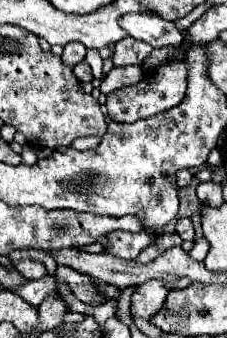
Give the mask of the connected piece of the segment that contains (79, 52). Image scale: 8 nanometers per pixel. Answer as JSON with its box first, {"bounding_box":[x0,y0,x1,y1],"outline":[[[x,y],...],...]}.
{"bounding_box":[61,42,87,68],"outline":[[[69,42],[69,44],[65,46],[63,54],[61,54],[61,60],[63,60],[63,64],[69,64],[69,66],[73,68],[75,64],[79,64],[79,62],[85,60],[85,54],[87,54],[87,48],[85,48],[83,44],[79,44],[79,42]]]}

